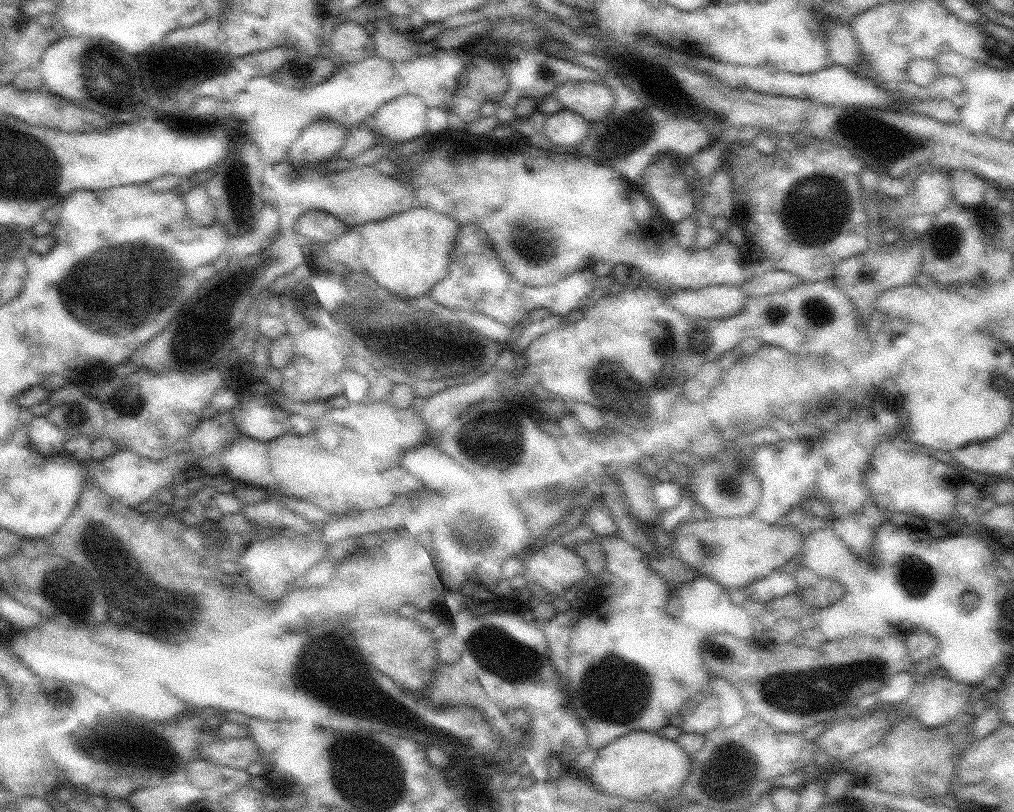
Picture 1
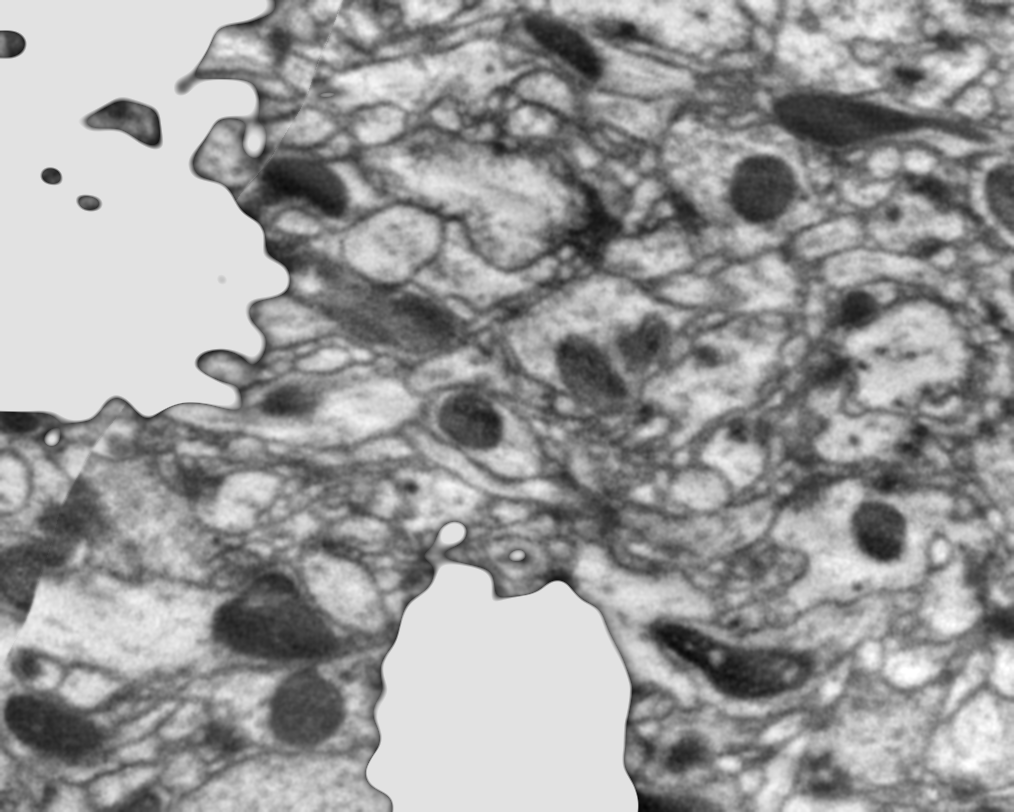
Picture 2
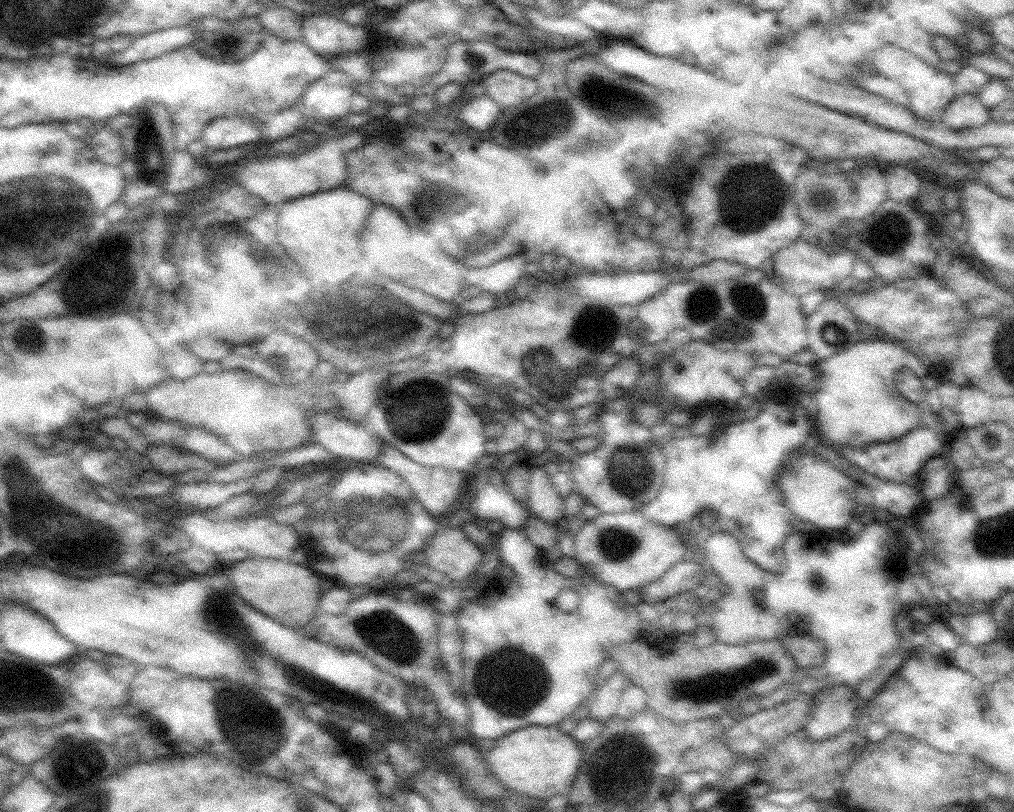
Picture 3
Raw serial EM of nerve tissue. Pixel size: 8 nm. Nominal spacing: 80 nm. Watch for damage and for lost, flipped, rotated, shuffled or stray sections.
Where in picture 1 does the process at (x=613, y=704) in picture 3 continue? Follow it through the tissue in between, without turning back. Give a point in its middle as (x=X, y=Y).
(x=707, y=716)

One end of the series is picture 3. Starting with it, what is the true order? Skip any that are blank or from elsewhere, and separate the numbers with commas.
3, 1, 2

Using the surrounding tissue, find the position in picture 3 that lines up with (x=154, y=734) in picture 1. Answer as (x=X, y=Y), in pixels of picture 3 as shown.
(x=33, y=674)

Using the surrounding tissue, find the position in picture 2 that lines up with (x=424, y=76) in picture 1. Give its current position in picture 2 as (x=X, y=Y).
(x=405, y=84)

